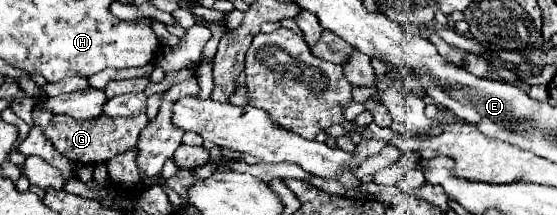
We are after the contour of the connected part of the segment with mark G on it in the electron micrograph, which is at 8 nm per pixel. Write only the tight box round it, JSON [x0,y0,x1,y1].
[45,115,147,167]

